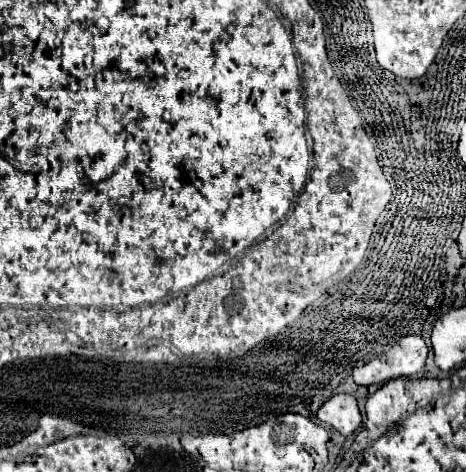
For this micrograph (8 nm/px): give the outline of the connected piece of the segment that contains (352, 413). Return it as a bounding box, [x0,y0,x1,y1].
[316,394,362,436]

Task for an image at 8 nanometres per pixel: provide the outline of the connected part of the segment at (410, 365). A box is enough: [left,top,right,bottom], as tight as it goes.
[352,334,428,386]

